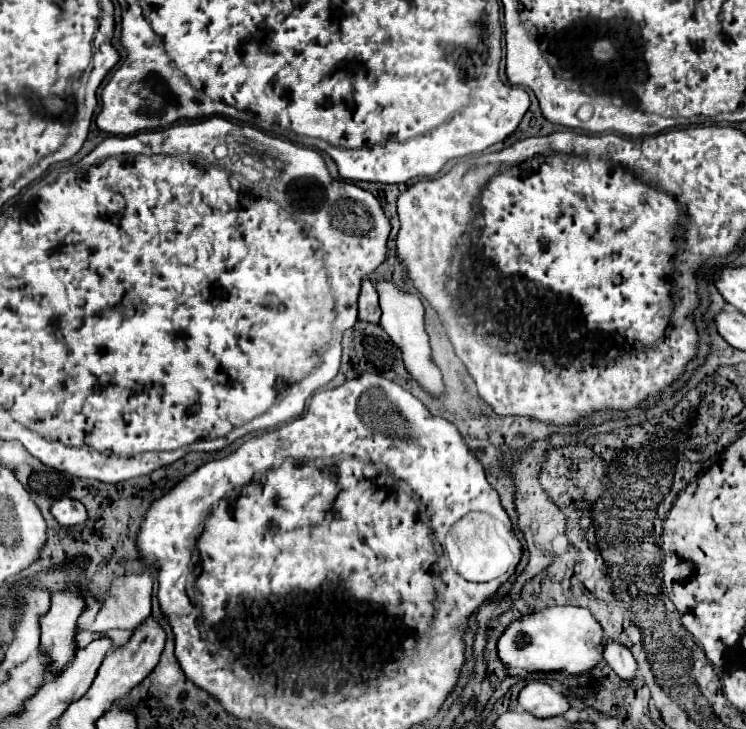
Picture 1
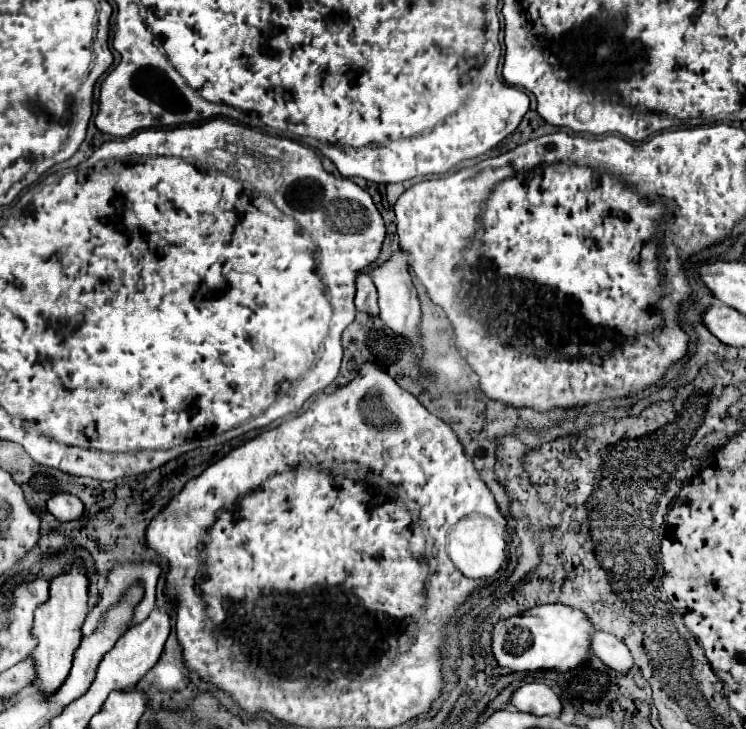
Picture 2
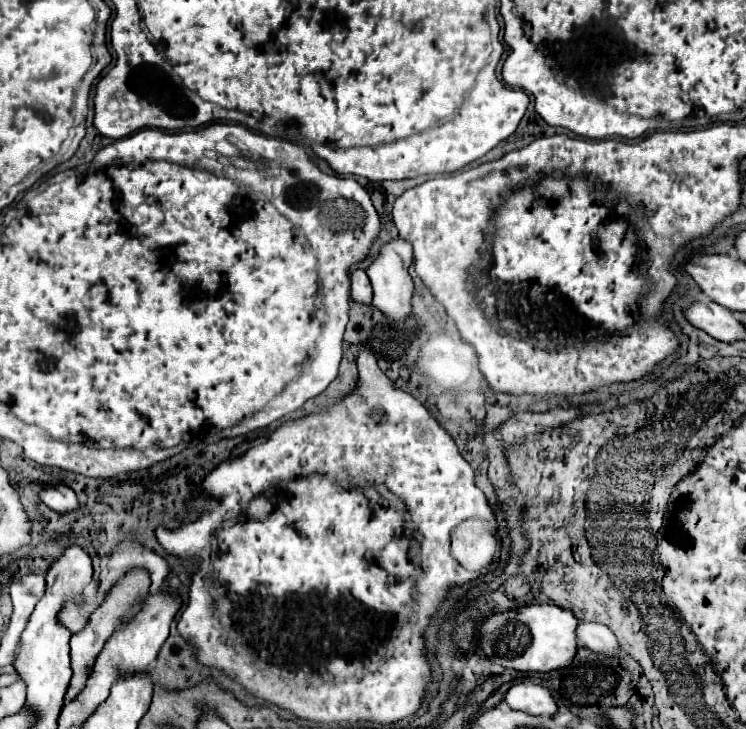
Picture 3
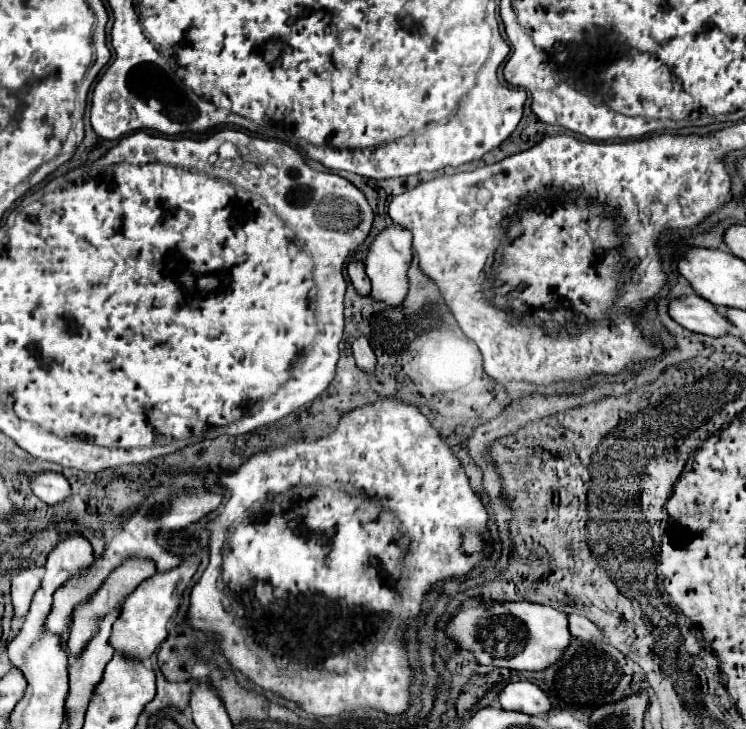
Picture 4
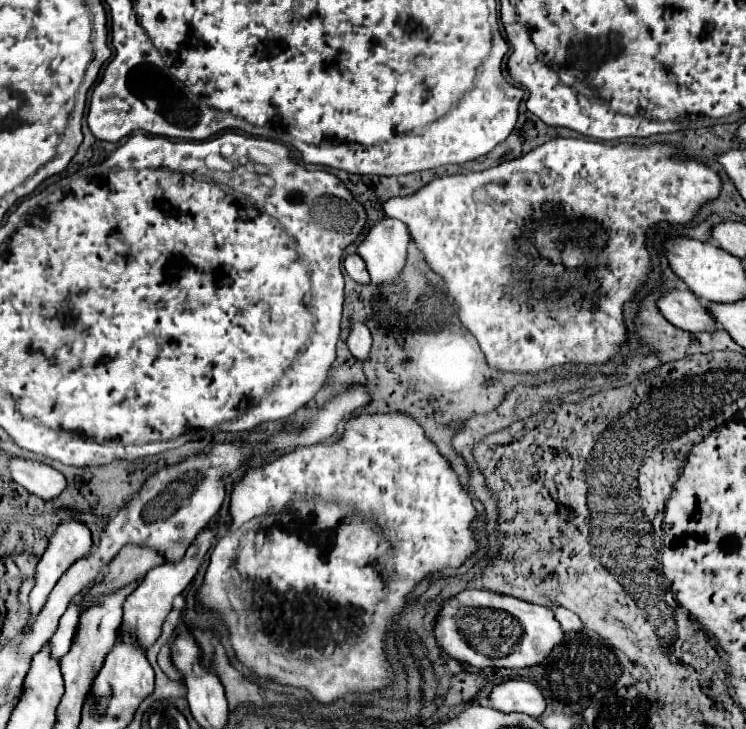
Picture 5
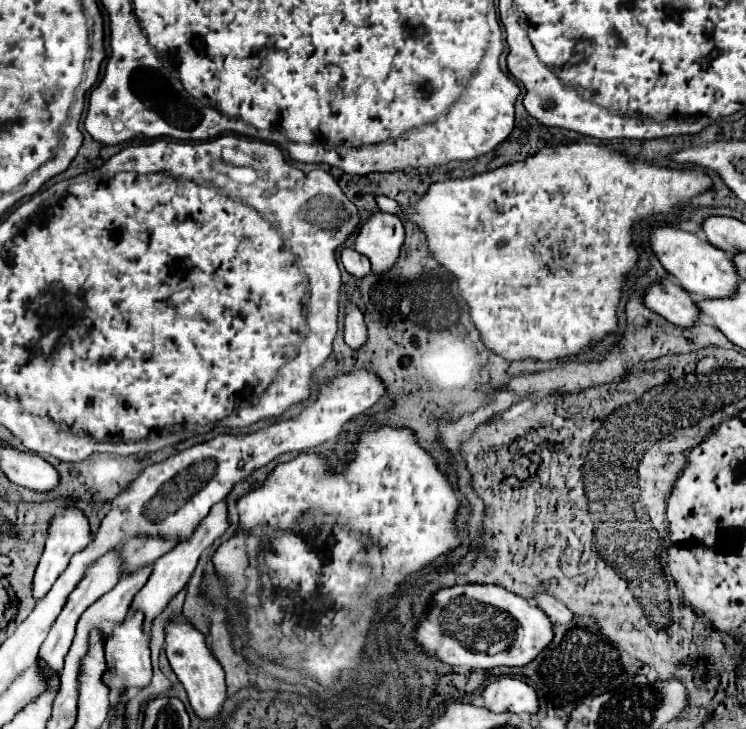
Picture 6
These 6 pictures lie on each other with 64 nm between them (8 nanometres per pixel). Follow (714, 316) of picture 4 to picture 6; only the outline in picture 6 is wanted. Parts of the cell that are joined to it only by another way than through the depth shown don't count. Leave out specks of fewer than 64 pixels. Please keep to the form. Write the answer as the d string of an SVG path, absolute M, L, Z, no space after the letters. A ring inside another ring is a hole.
M664 280L652 286L644 296L644 304L680 328L692 328L700 318L700 310L690 292L672 280Z

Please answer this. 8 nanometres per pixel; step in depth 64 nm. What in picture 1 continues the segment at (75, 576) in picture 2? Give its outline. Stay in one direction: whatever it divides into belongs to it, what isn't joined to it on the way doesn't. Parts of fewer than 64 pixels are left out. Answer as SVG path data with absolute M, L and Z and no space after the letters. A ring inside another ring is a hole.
M64 590L52 596L50 612L40 620L42 646L52 652L52 674L64 668L72 656L72 636L76 634L76 620L84 610L84 600L78 590Z

